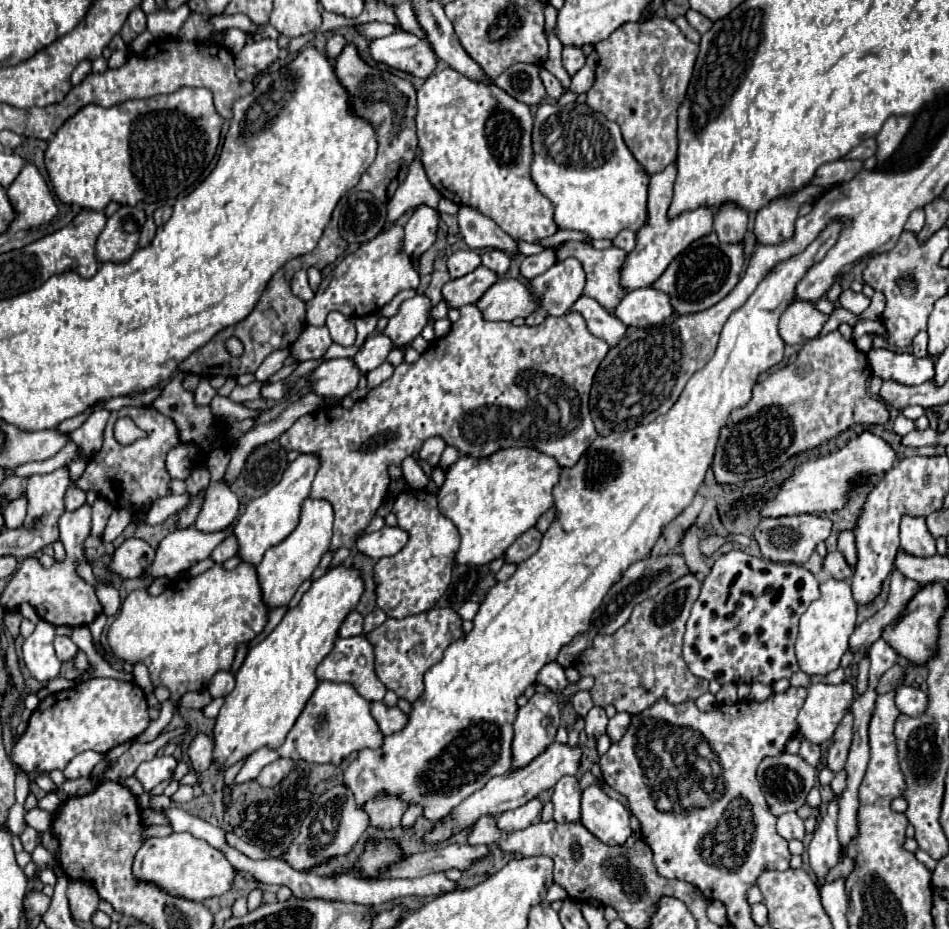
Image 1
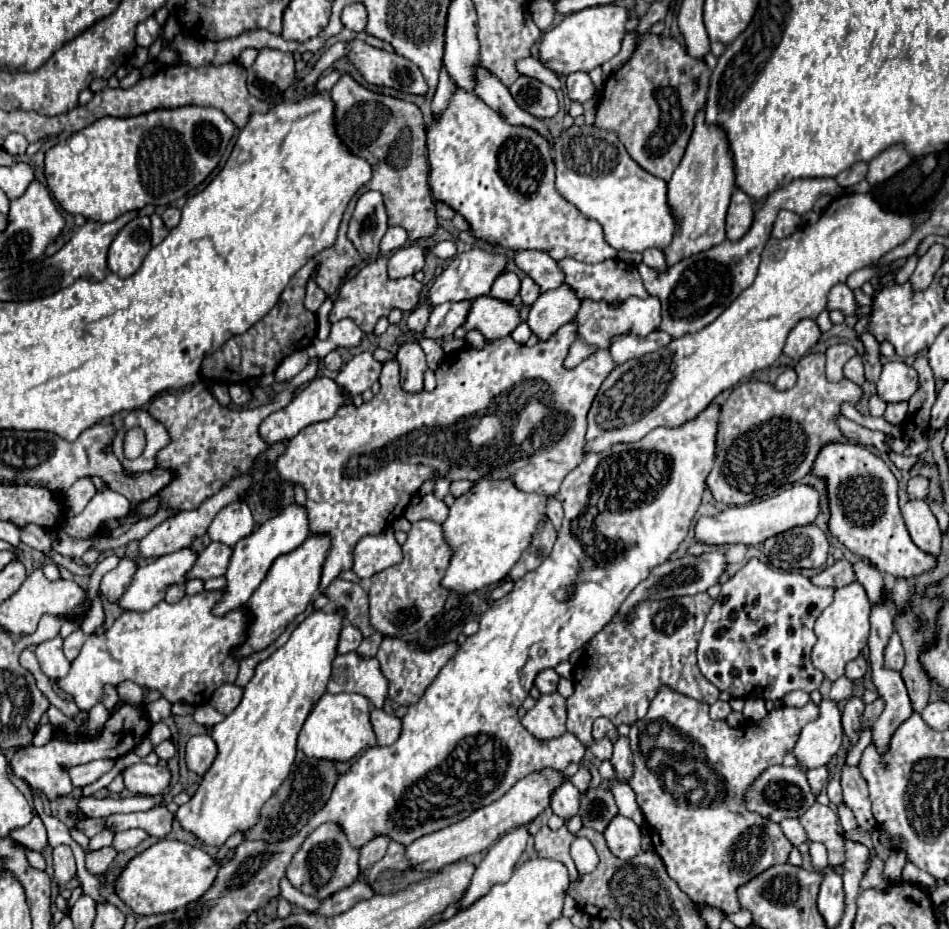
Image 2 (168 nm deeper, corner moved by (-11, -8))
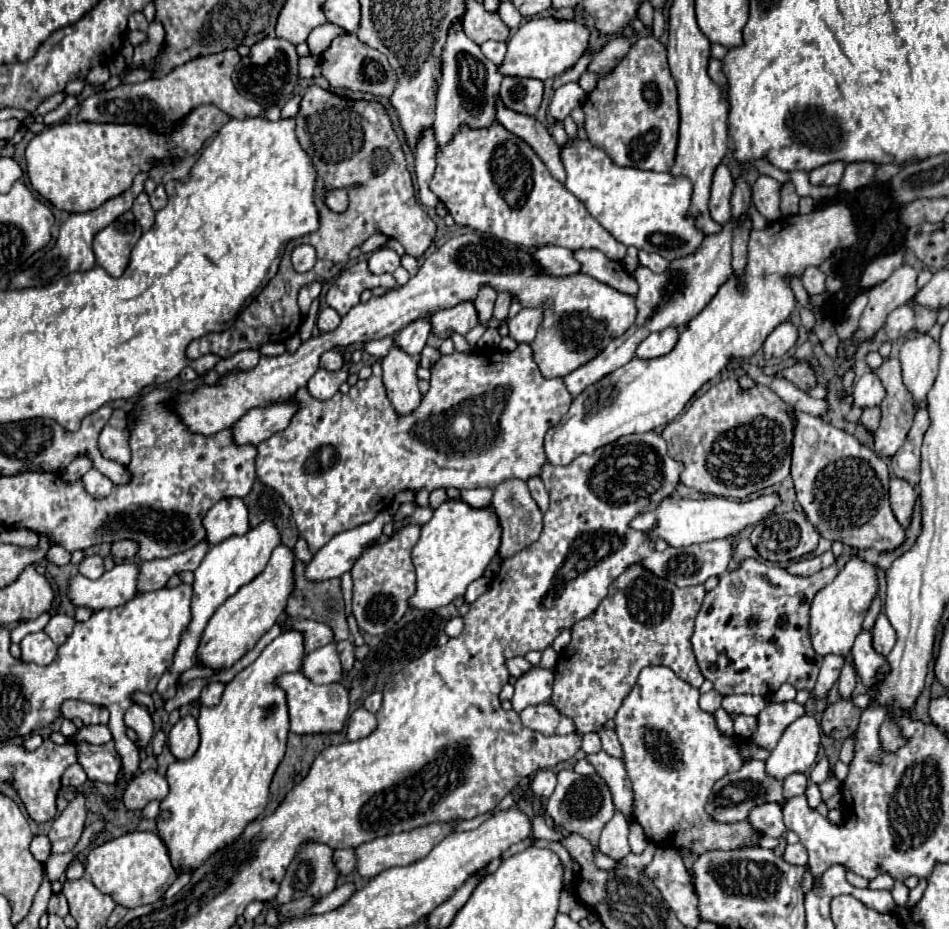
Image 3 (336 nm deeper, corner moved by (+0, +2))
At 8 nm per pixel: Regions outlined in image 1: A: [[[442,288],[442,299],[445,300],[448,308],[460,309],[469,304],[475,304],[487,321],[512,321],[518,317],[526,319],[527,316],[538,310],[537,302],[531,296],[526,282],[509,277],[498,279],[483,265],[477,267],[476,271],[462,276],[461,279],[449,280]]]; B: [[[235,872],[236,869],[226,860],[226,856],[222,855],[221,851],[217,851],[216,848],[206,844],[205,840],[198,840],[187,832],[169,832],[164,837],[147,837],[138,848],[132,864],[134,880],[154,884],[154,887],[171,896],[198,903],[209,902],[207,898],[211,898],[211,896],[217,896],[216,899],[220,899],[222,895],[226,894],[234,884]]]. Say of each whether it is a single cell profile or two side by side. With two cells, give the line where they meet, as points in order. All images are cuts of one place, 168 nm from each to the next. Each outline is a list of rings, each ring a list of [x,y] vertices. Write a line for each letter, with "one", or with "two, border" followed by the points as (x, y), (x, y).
A: two, border (497, 278), (484, 291), (475, 303)
B: one

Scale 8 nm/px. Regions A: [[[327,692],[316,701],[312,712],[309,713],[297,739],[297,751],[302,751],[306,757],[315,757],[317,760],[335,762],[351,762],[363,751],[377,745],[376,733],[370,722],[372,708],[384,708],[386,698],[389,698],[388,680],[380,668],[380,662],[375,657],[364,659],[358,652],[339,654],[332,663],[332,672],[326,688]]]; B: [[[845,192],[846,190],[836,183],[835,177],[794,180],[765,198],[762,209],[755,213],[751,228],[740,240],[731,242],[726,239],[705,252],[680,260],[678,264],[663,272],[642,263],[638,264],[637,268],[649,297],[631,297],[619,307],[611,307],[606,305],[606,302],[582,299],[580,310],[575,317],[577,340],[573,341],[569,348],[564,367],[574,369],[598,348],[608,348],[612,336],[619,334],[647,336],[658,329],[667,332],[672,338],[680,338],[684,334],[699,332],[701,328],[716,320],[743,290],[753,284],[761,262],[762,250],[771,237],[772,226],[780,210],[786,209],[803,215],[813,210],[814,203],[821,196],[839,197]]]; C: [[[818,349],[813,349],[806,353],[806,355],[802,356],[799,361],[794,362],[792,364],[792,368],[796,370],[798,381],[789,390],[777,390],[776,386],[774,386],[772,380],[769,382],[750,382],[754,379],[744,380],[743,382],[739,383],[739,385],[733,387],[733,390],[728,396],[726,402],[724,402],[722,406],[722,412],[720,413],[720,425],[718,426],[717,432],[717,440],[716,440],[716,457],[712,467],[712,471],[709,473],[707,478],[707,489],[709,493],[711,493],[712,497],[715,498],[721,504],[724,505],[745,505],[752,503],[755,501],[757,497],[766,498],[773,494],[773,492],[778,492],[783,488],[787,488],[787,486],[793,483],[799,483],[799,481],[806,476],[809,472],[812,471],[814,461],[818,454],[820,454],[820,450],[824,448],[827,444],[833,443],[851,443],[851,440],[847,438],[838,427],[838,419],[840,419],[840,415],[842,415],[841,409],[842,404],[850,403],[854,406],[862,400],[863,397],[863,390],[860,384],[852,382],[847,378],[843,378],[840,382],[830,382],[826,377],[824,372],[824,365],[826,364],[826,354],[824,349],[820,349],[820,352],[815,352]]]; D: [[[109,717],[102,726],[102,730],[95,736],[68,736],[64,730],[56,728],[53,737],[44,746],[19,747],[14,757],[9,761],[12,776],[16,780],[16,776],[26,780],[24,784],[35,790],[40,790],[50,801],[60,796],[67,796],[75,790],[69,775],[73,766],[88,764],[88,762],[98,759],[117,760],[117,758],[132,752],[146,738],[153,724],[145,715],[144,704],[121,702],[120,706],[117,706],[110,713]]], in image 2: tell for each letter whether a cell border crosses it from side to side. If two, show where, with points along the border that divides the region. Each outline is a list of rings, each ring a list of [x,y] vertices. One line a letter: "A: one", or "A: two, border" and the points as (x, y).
A: two, border (327, 692), (340, 693), (342, 691), (349, 691), (360, 693), (370, 702), (372, 707)
B: two, border (649, 296), (653, 295), (660, 303), (661, 319), (657, 326), (658, 328)
C: one
D: one

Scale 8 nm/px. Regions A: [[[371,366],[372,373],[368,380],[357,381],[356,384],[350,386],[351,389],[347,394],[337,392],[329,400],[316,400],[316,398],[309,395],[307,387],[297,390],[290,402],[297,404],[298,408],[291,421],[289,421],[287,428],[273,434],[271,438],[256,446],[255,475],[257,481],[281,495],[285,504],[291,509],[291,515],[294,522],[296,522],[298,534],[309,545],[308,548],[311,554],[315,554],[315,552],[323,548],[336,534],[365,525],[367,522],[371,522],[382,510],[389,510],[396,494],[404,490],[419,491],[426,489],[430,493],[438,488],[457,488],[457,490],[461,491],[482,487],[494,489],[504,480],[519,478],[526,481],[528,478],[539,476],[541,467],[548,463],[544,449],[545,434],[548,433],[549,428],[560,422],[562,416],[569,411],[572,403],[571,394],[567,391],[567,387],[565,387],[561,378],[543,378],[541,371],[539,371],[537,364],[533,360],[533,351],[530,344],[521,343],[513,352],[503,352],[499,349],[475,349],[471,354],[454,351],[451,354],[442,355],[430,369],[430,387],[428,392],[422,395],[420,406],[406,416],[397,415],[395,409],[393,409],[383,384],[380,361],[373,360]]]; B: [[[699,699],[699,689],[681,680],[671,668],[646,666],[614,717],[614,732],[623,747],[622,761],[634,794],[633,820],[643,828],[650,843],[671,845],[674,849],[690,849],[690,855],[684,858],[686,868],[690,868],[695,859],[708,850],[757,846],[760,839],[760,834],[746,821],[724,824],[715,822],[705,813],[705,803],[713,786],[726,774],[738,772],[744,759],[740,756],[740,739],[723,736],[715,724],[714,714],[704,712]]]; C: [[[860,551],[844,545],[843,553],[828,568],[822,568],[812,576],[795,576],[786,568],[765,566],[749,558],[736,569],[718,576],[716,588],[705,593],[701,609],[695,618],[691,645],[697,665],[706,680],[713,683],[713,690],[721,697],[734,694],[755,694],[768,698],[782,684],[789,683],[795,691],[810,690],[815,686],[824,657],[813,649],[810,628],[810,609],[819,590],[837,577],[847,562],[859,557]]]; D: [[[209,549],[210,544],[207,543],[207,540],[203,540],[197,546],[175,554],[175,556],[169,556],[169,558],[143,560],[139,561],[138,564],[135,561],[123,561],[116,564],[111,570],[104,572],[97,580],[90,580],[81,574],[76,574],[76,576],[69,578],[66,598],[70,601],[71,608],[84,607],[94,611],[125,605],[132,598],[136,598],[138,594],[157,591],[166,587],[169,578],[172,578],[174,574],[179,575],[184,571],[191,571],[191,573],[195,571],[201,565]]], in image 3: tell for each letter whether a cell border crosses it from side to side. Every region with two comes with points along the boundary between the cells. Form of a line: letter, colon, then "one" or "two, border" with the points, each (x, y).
A: one
B: one
C: one
D: two, border (138, 563), (139, 574), (136, 577), (136, 591), (138, 593)

